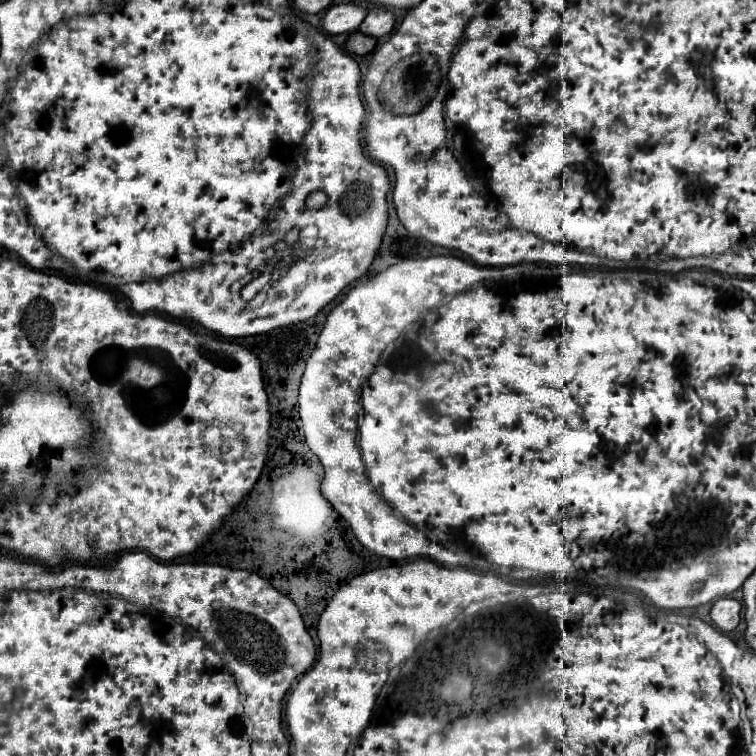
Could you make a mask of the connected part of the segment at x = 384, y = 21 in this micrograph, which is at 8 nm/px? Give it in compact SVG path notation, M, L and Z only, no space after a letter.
M377 6L377 8L369 10L369 14L363 20L363 24L359 26L359 30L373 38L385 38L385 36L389 36L393 26L395 26L395 16L387 8Z

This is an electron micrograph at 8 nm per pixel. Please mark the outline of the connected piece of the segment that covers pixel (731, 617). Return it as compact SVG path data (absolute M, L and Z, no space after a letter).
M719 598L713 602L711 608L711 620L715 622L715 626L723 632L731 632L737 628L739 620L741 620L741 604L735 598Z

